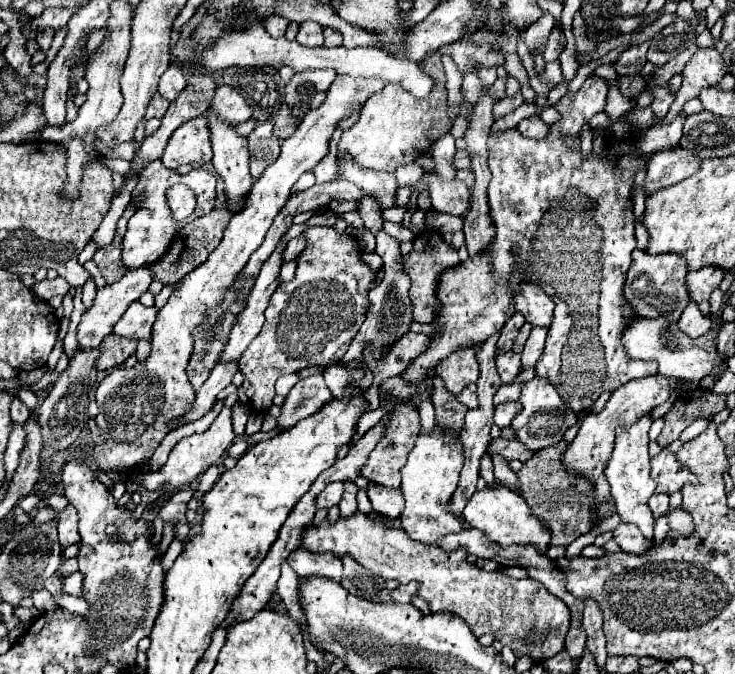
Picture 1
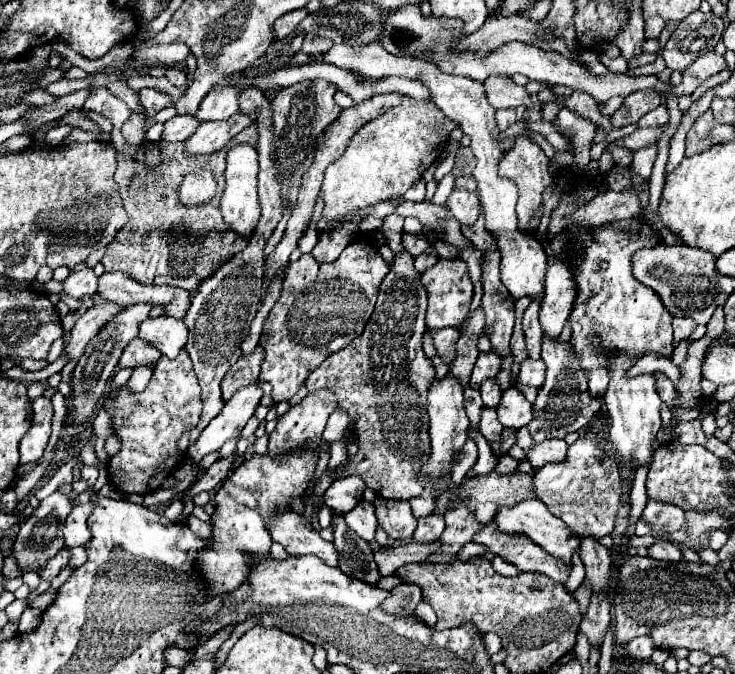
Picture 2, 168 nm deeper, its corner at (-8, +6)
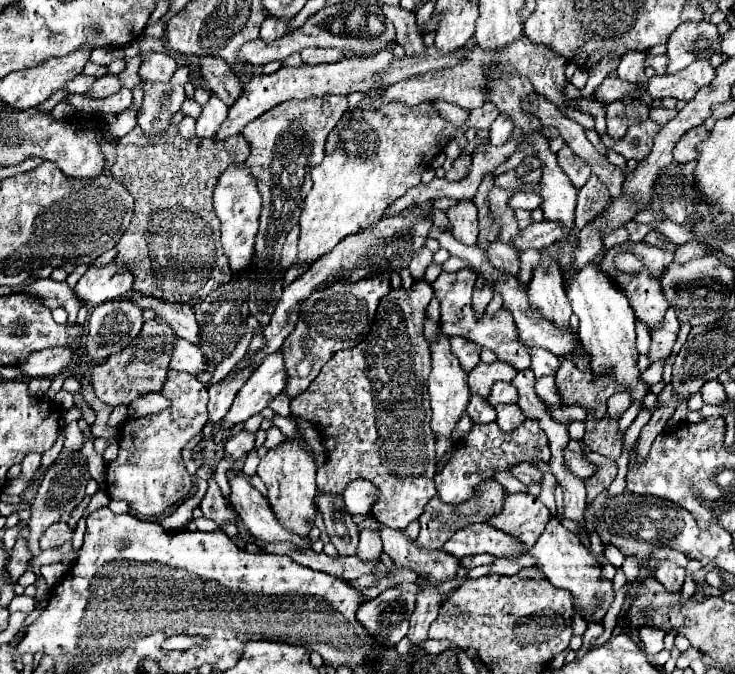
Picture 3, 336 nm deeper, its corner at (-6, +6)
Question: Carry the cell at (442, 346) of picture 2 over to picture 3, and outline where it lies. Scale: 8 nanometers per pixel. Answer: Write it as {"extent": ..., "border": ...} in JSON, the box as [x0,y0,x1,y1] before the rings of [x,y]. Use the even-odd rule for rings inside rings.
{"extent":[450,336,482,370],"border":[[[452,336],[450,346],[452,346],[452,352],[456,354],[456,358],[460,360],[460,366],[464,366],[464,370],[472,370],[480,362],[482,348],[476,346],[474,342],[460,338],[460,336]]]}

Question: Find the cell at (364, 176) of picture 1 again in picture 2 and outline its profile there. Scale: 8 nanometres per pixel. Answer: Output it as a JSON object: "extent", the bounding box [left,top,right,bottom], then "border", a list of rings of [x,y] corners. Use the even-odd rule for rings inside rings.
{"extent":[396,202,472,250],"border":[[[402,202],[396,212],[400,216],[414,216],[422,222],[422,226],[430,232],[440,232],[444,234],[446,242],[452,244],[456,250],[466,250],[472,248],[472,242],[462,236],[460,222],[452,218],[448,208],[436,206],[432,202]]]}

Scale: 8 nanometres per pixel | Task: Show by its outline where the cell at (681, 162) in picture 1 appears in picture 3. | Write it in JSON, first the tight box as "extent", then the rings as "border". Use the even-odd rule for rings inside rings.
{"extent":[516,220,564,250],"border":[[[542,220],[520,230],[520,238],[516,238],[516,246],[520,246],[520,250],[528,250],[528,248],[540,250],[542,246],[550,246],[554,240],[562,236],[564,236],[564,228],[560,222]]]}

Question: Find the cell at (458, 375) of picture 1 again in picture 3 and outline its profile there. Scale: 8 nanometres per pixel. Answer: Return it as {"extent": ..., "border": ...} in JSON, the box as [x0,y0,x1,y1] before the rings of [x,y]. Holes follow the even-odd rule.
{"extent":[468,362,516,398],"border":[[[480,362],[468,374],[468,386],[470,386],[472,394],[488,398],[488,390],[492,388],[492,382],[498,382],[498,380],[510,382],[514,376],[516,376],[516,370],[512,366],[508,366],[506,362],[492,362],[492,364]]]}

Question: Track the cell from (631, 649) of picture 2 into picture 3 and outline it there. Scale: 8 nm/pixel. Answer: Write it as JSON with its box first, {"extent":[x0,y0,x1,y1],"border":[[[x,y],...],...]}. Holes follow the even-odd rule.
{"extent":[640,626,666,656],"border":[[[644,626],[640,628],[640,642],[644,646],[644,652],[648,656],[654,656],[664,648],[664,638],[666,634],[663,630],[654,626]],[[648,638],[648,640],[646,640]]]}

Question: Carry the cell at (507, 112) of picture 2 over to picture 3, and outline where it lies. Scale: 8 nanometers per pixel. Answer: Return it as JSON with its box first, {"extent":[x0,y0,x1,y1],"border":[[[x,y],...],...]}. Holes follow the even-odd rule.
{"extent":[490,114,514,146],"border":[[[500,114],[500,116],[492,122],[492,126],[490,126],[490,144],[502,146],[502,144],[510,138],[512,128],[514,128],[512,118],[510,118],[508,114]]]}

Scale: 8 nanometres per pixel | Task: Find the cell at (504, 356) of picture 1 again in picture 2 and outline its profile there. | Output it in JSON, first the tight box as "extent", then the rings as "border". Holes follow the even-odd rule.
{"extent":[520,358,546,390],"border":[[[528,358],[522,362],[522,368],[520,368],[520,382],[522,384],[528,384],[528,386],[534,386],[540,390],[544,376],[546,376],[546,366],[542,360]]]}

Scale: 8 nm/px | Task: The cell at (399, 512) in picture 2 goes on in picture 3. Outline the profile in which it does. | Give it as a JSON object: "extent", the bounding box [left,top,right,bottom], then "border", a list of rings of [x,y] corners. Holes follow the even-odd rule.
{"extent":[380,526,458,582],"border":[[[380,526],[380,538],[384,542],[384,552],[400,566],[412,568],[416,574],[432,576],[440,582],[456,576],[458,560],[442,550],[420,548],[416,540],[408,538],[404,530],[396,530],[390,526]]]}

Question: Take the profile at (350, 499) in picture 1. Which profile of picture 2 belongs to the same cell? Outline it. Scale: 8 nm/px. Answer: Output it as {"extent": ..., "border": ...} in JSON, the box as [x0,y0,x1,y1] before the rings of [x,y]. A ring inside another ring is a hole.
{"extent":[344,500,378,542],"border":[[[364,500],[360,502],[354,510],[350,510],[348,514],[344,514],[346,518],[346,524],[366,542],[372,542],[374,540],[374,534],[376,534],[376,528],[378,528],[378,522],[376,522],[376,516],[374,516],[374,508]]]}

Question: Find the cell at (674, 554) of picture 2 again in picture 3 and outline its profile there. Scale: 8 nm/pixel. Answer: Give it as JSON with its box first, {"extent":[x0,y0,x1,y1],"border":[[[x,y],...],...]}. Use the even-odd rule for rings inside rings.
{"extent":[654,560,686,592],"border":[[[660,560],[658,566],[654,568],[654,576],[656,576],[660,582],[664,582],[664,586],[666,586],[668,590],[672,590],[672,592],[682,590],[682,584],[684,584],[684,578],[686,578],[684,568],[678,566],[678,564],[672,562],[672,560]]]}

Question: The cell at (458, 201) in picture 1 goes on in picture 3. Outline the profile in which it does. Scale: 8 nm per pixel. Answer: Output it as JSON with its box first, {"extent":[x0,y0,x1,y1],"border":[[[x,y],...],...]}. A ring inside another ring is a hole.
{"extent":[446,200,478,246],"border":[[[460,200],[458,204],[450,206],[446,210],[446,216],[452,224],[454,238],[466,246],[474,246],[478,236],[478,212],[472,200]]]}

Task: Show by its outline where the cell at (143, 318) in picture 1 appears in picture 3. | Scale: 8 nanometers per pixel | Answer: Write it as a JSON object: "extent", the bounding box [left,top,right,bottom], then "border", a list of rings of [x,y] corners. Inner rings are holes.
{"extent":[170,336,204,374],"border":[[[176,336],[172,358],[170,358],[170,368],[198,374],[200,370],[204,370],[204,356],[196,344],[186,342],[184,338]]]}

